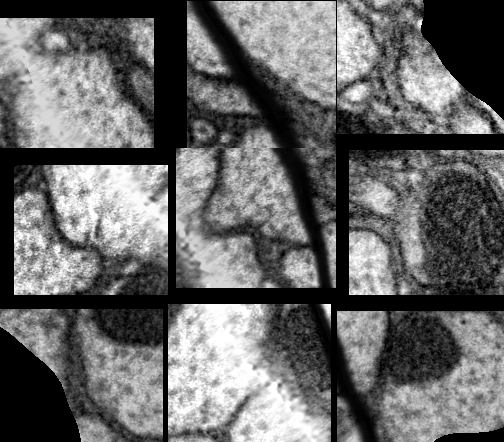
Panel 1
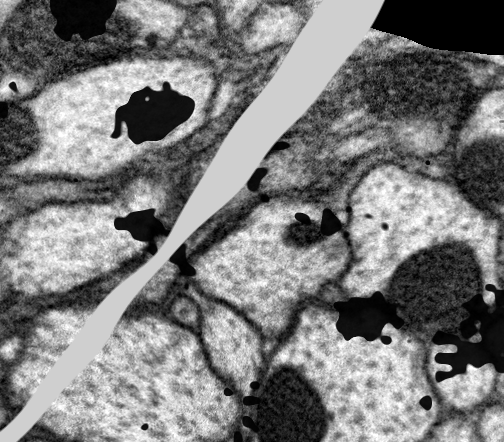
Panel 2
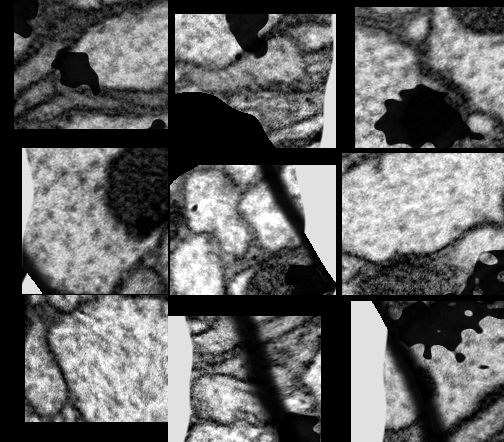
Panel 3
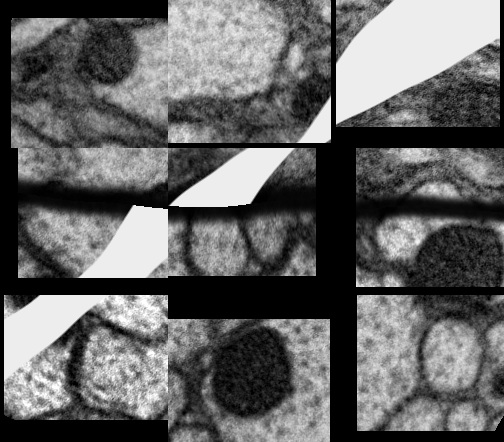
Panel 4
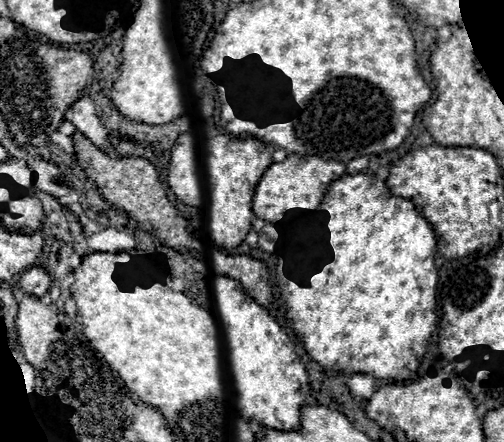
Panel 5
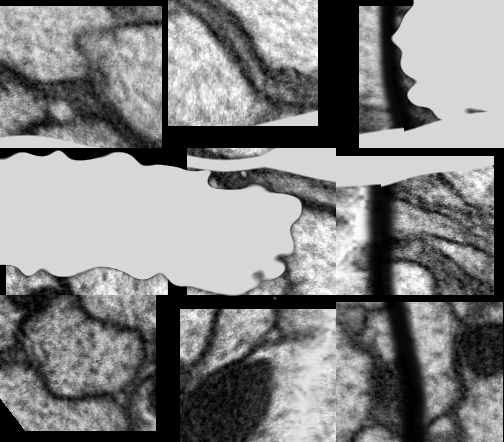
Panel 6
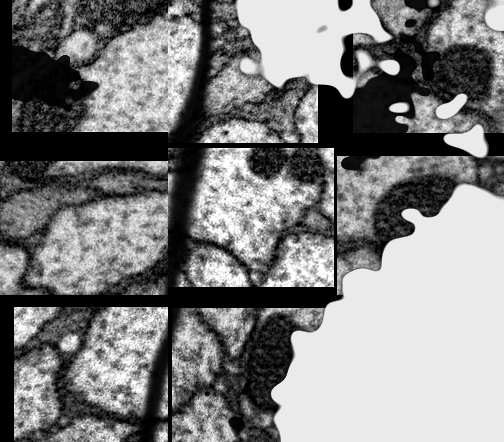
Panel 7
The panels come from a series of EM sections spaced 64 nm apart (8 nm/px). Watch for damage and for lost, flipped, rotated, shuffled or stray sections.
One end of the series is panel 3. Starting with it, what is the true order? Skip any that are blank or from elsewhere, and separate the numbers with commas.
3, 6, 7, 5, 2, 4, 1

